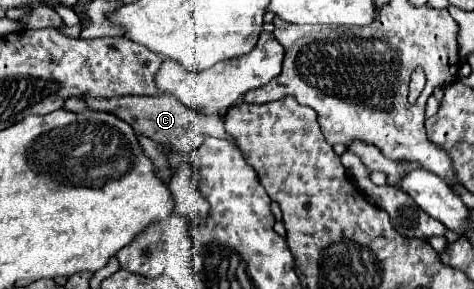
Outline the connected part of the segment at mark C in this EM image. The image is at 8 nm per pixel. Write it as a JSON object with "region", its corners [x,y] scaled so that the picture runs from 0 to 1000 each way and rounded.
{"region":[[[344,325],[344,332],[243,332],[243,339],[171,332],[171,339],[179,346],[188,381],[243,394],[247,408],[276,429],[289,464],[310,471],[327,491],[352,491],[382,533],[403,533],[407,519],[416,519],[428,498],[428,471],[437,471],[437,464],[458,471],[458,478],[487,478],[487,471],[479,471],[479,457],[470,443],[466,401],[424,401],[411,381],[399,381],[378,346],[369,346],[365,332],[352,332],[352,325]]]}

